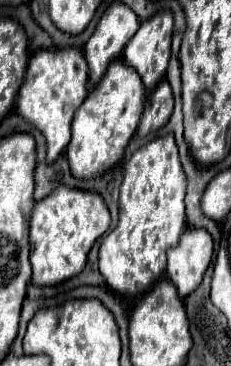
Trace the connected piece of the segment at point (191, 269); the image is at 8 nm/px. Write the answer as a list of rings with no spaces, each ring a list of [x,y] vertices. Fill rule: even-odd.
[[[186,228],[180,244],[168,250],[166,274],[178,288],[178,294],[186,298],[192,294],[212,260],[212,236],[202,228]]]

